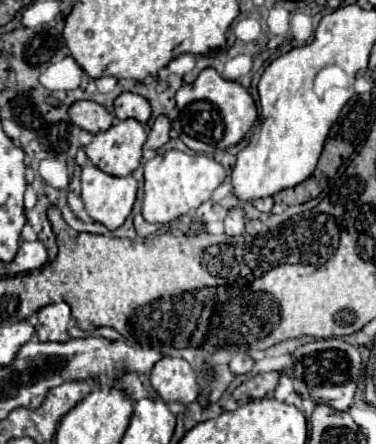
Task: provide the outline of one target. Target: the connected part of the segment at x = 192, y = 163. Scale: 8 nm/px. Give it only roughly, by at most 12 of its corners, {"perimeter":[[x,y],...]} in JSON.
{"perimeter":[[167,150],[145,162],[143,218],[167,224],[225,180],[205,154]]}

